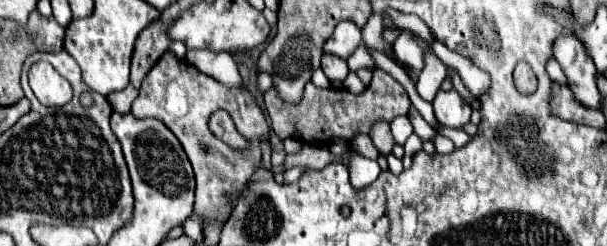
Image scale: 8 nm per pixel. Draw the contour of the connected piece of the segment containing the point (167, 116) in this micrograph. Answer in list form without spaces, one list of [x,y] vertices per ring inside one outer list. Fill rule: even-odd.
[[[166,51],[144,77],[140,95],[132,103],[132,115],[160,119],[178,137],[196,175],[194,213],[200,217],[202,225],[220,227],[232,211],[236,193],[246,187],[262,165],[262,139],[270,137],[266,113],[258,105],[254,93],[246,85],[228,87],[196,69],[186,59],[178,59],[172,51]],[[218,109],[226,109],[232,115],[236,129],[248,141],[246,149],[230,147],[210,131],[208,119]]]

